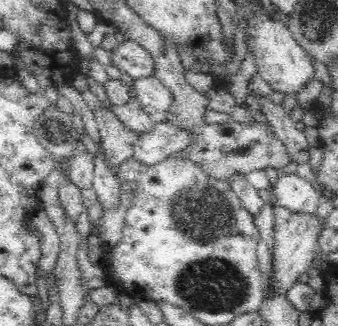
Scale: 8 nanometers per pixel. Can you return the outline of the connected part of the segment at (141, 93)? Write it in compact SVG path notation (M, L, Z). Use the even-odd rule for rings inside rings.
M153 75L134 80L132 88L133 95L138 98L150 120L154 124L165 122L172 104L170 91Z

